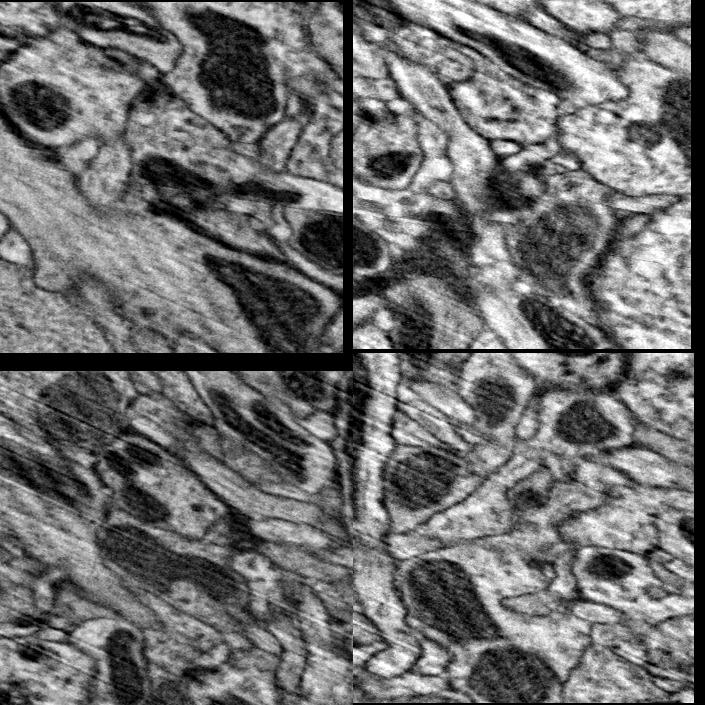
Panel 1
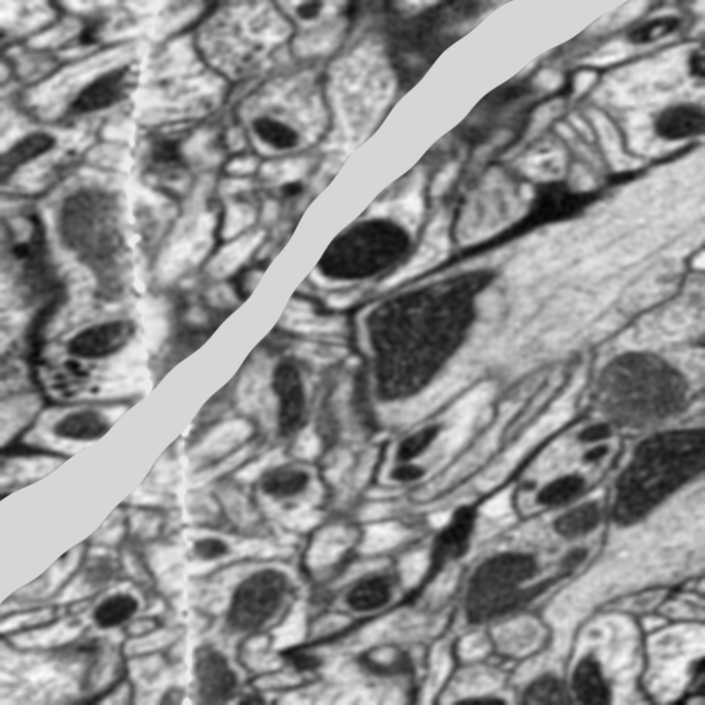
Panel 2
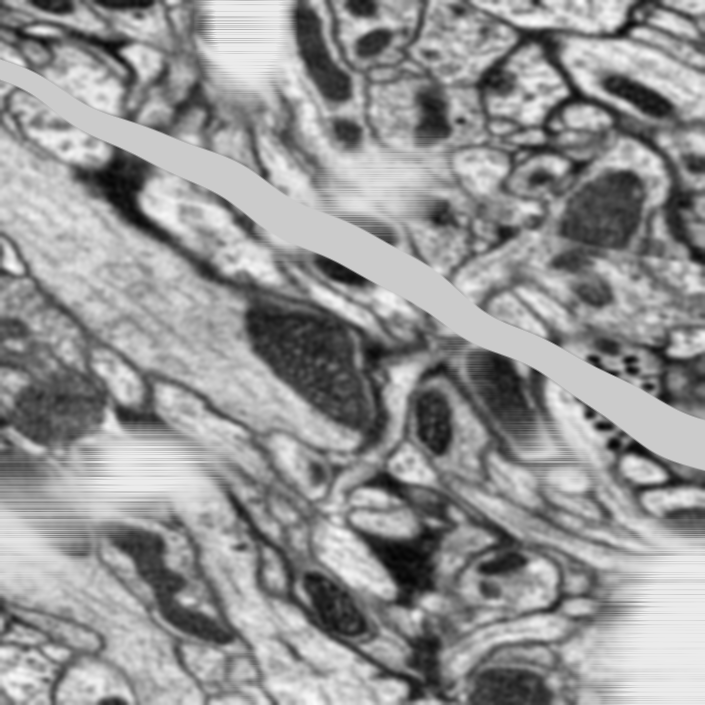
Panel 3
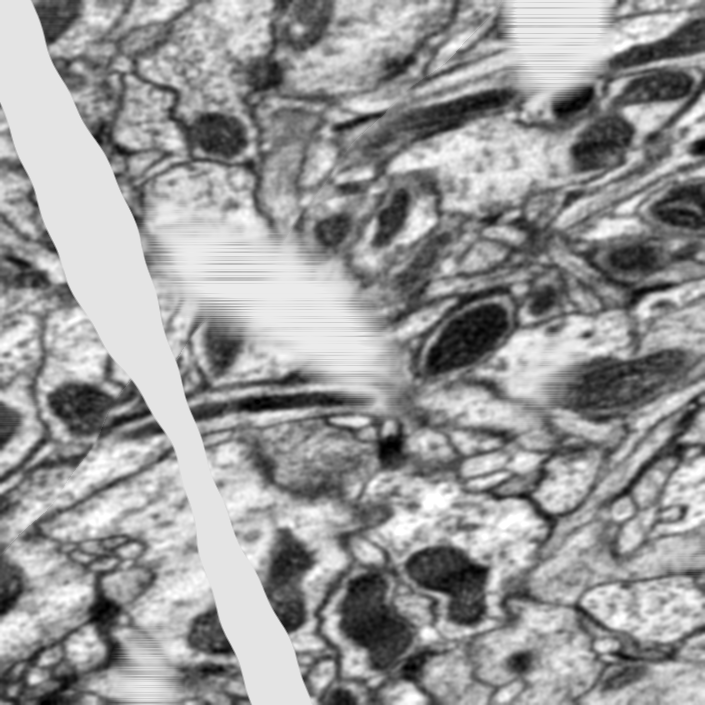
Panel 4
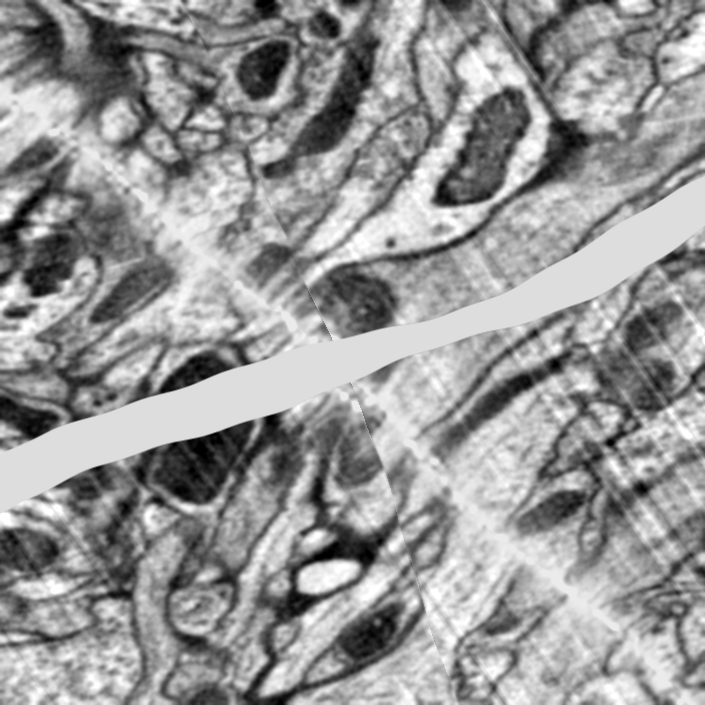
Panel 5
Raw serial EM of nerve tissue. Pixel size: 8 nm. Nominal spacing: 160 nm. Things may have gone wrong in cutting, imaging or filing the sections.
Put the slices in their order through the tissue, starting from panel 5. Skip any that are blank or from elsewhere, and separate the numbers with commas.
5, 3, 2, 1, 4

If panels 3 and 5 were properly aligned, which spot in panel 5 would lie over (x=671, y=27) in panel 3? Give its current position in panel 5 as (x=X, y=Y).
(x=36, y=42)

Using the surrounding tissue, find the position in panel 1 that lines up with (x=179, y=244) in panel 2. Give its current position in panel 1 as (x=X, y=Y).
(x=497, y=262)

